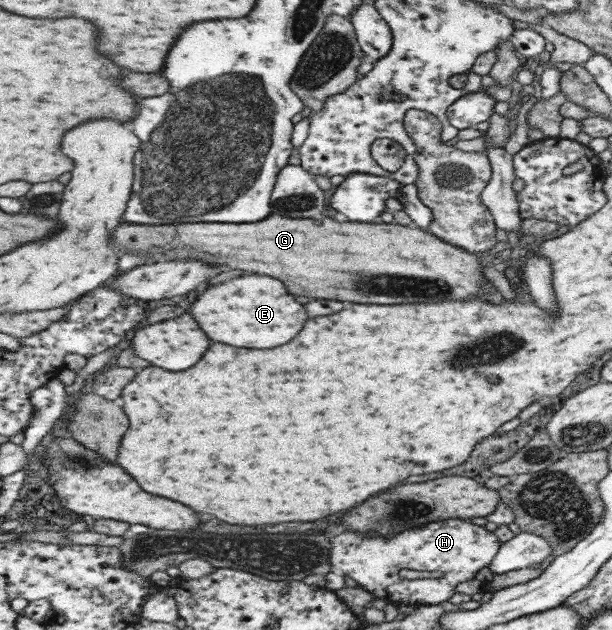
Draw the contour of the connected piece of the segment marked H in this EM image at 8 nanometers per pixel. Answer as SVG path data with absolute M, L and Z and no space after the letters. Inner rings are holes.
M443 519L431 522L419 528L400 532L393 537L343 531L332 539L332 544L331 562L335 571L341 570L341 574L351 576L363 589L372 593L376 598L415 607L436 605L443 600L449 600L455 594L455 588L461 582L467 582L467 580L473 580L473 578L483 578L489 562L499 548L499 540L495 532L487 532L487 530L483 530L483 525L478 526L463 519ZM407 569L411 571L441 572L443 576L440 579L409 580L403 574Z

